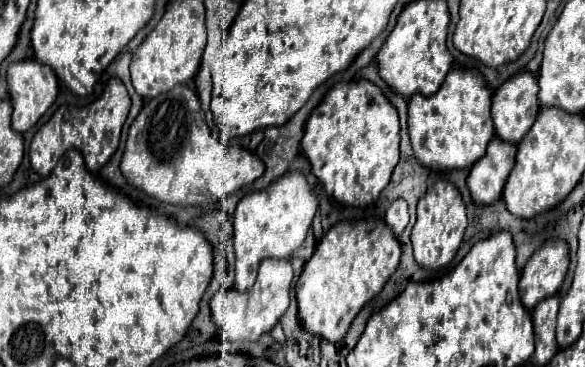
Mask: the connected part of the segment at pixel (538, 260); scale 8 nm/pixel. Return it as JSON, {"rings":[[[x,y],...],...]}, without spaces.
{"rings":[[[560,239],[548,241],[544,249],[538,249],[520,277],[520,299],[528,311],[536,307],[544,297],[558,293],[564,275],[568,271],[568,245]]]}

